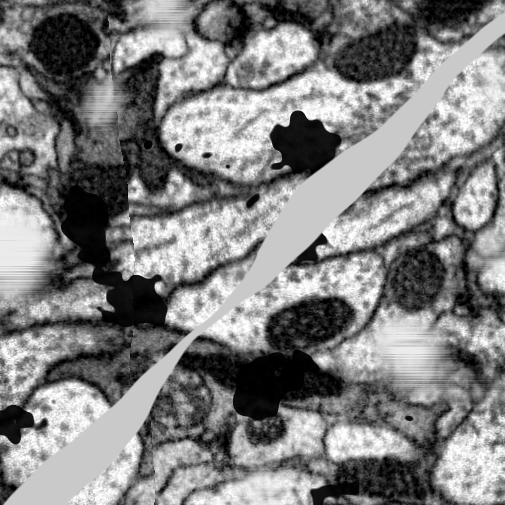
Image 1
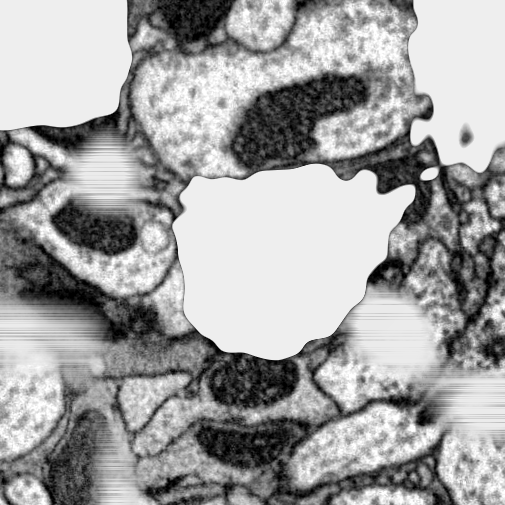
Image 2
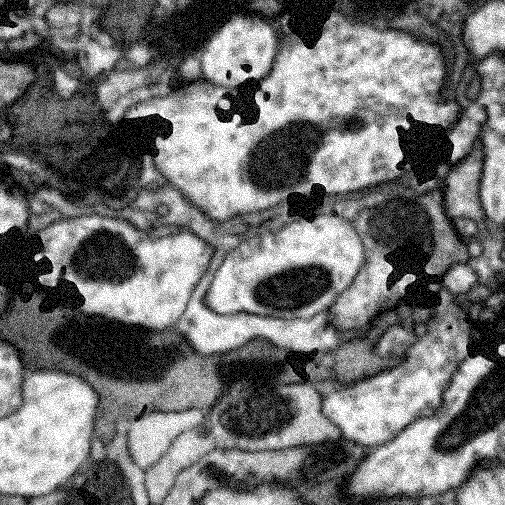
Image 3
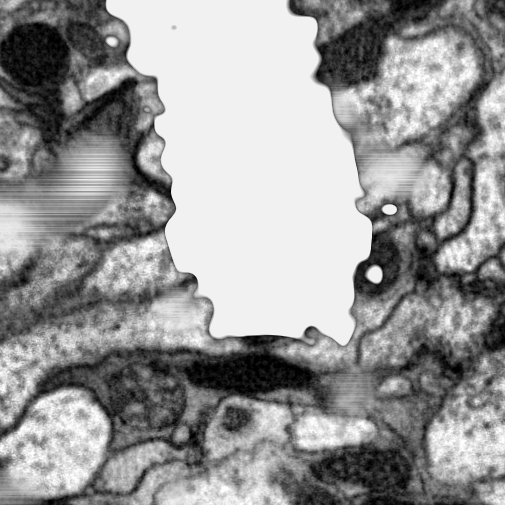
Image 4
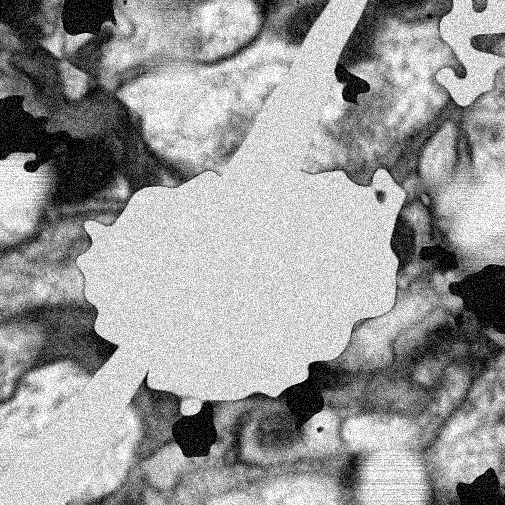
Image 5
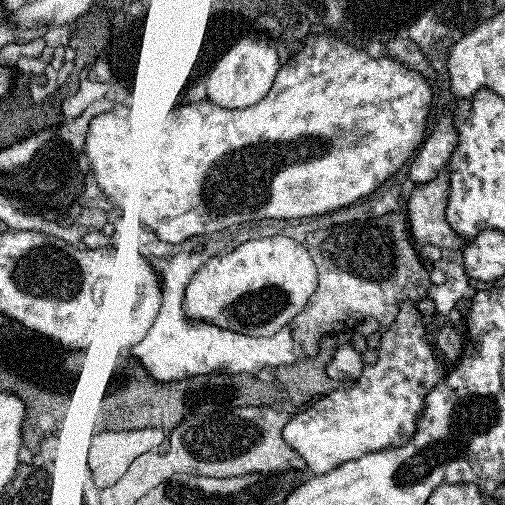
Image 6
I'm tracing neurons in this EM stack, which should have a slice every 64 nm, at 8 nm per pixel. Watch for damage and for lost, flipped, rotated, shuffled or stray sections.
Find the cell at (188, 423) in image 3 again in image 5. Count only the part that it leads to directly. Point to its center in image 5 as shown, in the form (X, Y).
(168, 466)

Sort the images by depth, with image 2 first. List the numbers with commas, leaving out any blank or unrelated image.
2, 6, 3, 5, 1, 4

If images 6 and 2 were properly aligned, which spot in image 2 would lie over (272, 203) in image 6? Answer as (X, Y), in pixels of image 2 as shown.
(308, 146)

